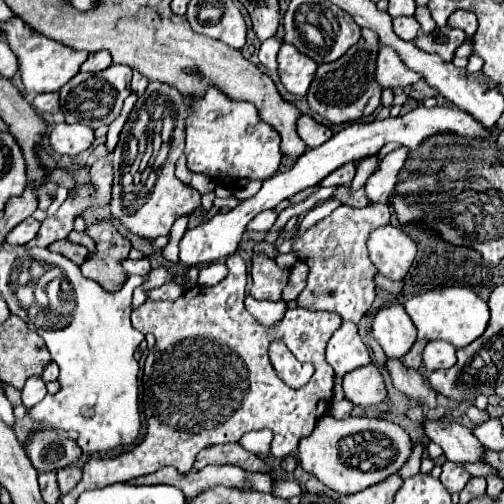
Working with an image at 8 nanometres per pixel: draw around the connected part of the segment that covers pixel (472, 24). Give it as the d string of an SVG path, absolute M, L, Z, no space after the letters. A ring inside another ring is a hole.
M458 9L448 18L448 26L460 28L465 34L472 36L476 32L476 15L472 11Z

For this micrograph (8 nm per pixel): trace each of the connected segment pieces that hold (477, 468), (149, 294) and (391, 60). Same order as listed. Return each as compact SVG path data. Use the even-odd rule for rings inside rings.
M468 464L468 466L464 466L472 476L484 476L484 478L488 478L490 474L498 474L496 472L496 468L492 468L492 466L488 466L488 464Z
M174 282L170 284L162 284L158 288L152 288L152 290L146 290L146 298L148 300L176 300L182 296L182 288Z
M380 48L376 58L376 82L382 88L398 88L418 82L420 76L400 64L398 54L392 48Z

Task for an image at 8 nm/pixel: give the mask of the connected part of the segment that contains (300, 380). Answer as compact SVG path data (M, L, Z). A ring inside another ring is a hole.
M274 342L272 344L272 348L270 348L270 362L272 362L274 370L278 372L280 380L284 380L290 388L304 386L314 374L314 366L298 362L294 358L294 354L282 342Z

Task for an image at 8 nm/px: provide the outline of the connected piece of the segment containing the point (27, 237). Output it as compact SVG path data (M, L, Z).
M26 218L24 222L20 222L20 224L8 234L6 242L8 242L8 244L26 244L26 242L30 242L30 240L36 236L38 230L40 230L40 222L34 220L34 218Z

